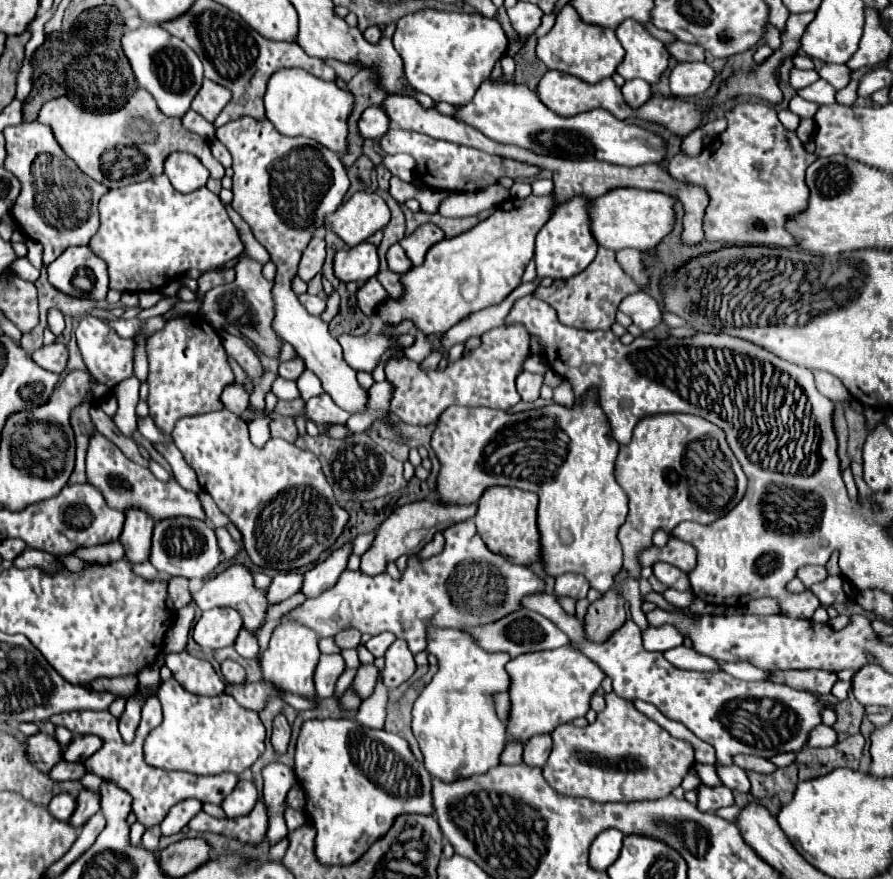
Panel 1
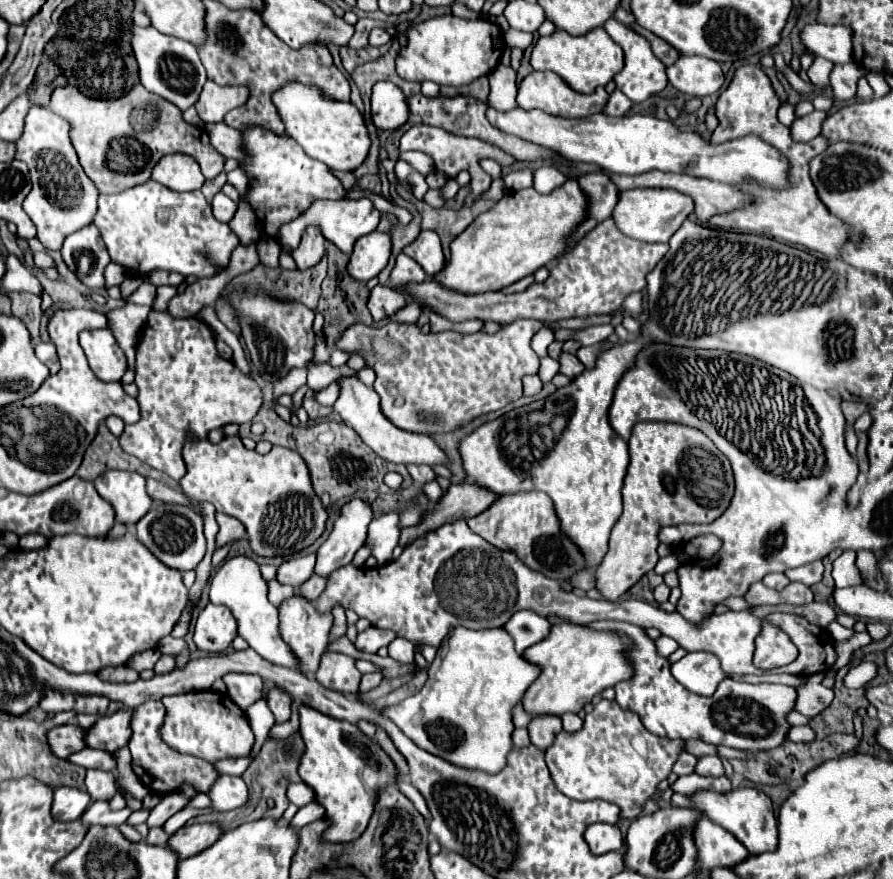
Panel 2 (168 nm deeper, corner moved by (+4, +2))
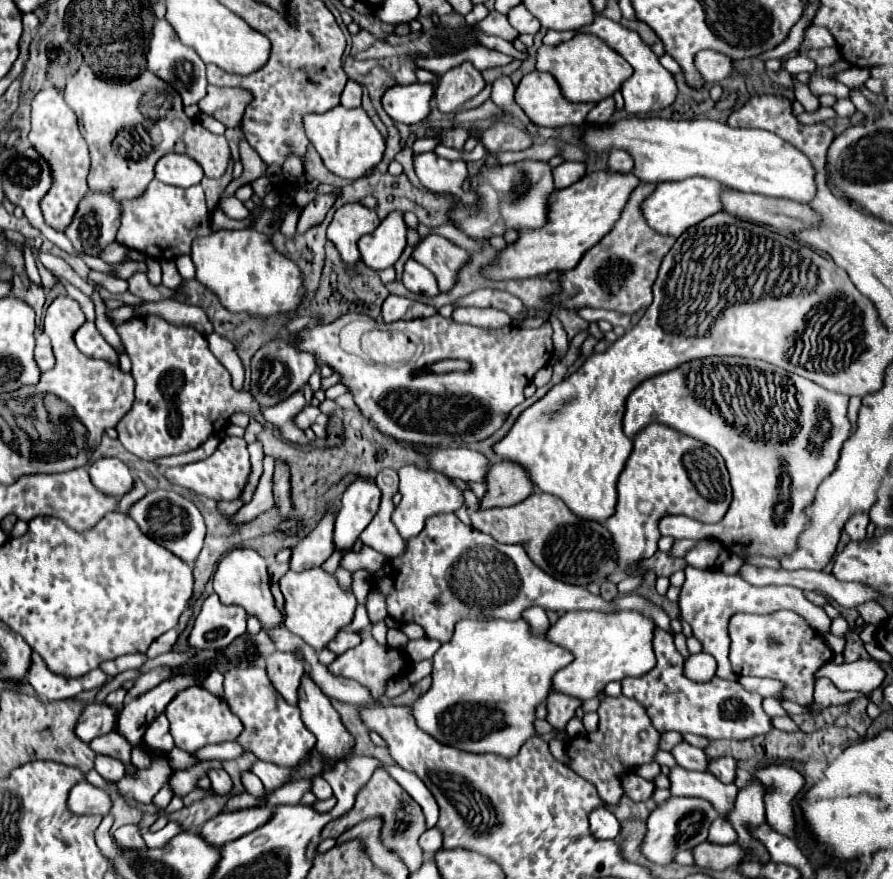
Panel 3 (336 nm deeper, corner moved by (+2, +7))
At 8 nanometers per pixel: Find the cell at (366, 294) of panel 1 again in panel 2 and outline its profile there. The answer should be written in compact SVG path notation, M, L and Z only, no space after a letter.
M377 285L375 289L371 289L369 311L371 311L371 315L373 315L375 321L383 321L383 319L393 317L405 305L407 305L407 299L399 291L395 291L391 287Z

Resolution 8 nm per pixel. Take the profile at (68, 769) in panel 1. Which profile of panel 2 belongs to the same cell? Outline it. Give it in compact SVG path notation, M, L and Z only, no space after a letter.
M85 747L83 751L77 751L69 757L71 763L83 765L85 769L103 769L103 771L115 771L117 769L117 761L115 755L109 751L101 751L101 749L91 749Z

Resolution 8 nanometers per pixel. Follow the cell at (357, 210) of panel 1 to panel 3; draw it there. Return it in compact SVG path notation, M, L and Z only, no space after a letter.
M361 202L343 204L335 210L333 220L329 224L329 240L337 246L341 258L347 264L355 264L359 260L357 240L373 232L379 226L379 218L375 210L365 208Z

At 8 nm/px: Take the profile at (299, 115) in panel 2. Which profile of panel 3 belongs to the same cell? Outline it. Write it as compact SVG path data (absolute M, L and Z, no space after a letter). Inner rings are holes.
M333 108L323 114L303 114L303 126L309 142L315 146L315 150L321 154L323 164L327 170L337 174L339 178L345 180L357 180L369 170L375 168L375 164L381 160L383 150L385 150L385 138L381 132L375 128L371 118L363 108ZM341 146L341 148L337 148Z

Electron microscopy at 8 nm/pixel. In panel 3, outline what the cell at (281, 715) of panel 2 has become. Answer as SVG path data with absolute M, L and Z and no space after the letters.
M273 652L271 656L267 656L267 674L269 674L275 690L289 704L297 706L297 702L299 702L297 688L301 684L303 666L299 666L299 662L295 662L295 658L291 658L291 654Z

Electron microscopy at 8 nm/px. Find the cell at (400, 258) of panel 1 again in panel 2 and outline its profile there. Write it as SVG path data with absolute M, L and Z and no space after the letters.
M401 253L397 257L397 263L391 271L391 287L393 289L397 289L401 285L409 285L409 283L421 283L425 279L427 279L425 271L421 271L421 267L413 259L409 259L405 253Z

